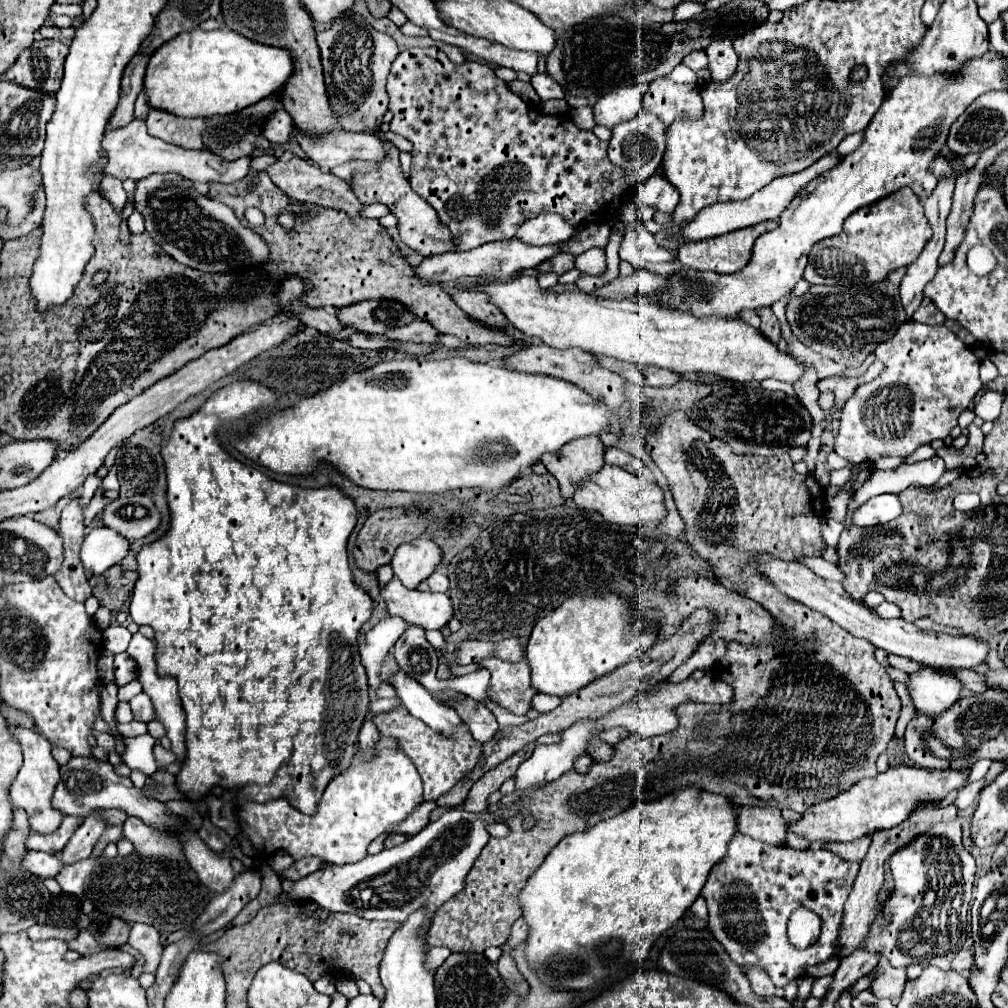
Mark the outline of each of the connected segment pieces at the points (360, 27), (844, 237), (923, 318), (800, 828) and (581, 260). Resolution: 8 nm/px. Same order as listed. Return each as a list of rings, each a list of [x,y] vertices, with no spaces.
[[[352,13],[338,17],[330,29],[320,31],[316,37],[322,51],[328,97],[332,97],[332,109],[340,113],[342,129],[352,133],[364,133],[370,129],[376,137],[380,137],[380,141],[386,141],[386,137],[380,133],[380,125],[384,113],[388,111],[386,77],[392,61],[398,57],[396,41],[372,29],[362,17]]]
[[[900,189],[900,191],[892,193],[890,197],[884,197],[876,203],[866,205],[866,207],[858,209],[856,213],[852,213],[852,217],[848,217],[848,221],[844,223],[844,229],[840,235],[830,237],[828,241],[816,243],[808,255],[804,279],[810,285],[816,285],[816,283],[818,285],[854,285],[854,283],[884,281],[890,271],[916,261],[916,257],[920,257],[920,253],[922,253],[924,245],[930,241],[930,237],[932,237],[932,229],[924,217],[924,207],[922,207],[920,199],[916,197],[916,193],[912,193],[912,189]]]
[[[924,297],[922,305],[916,309],[912,319],[920,321],[920,323],[944,323],[946,321],[946,317],[940,313],[940,309],[936,309],[936,305],[932,305],[932,301],[928,301],[926,297]]]
[[[896,765],[896,767],[890,767],[886,773],[878,773],[872,779],[858,781],[856,785],[852,785],[848,791],[840,793],[834,799],[810,805],[796,823],[786,825],[786,831],[810,843],[854,841],[856,837],[900,825],[920,803],[944,799],[952,789],[962,787],[966,777],[968,777],[968,771],[966,773],[956,771],[956,769],[930,771],[930,769],[920,769],[920,767]]]
[[[588,249],[574,257],[574,267],[584,275],[600,275],[606,271],[606,255],[602,249]]]

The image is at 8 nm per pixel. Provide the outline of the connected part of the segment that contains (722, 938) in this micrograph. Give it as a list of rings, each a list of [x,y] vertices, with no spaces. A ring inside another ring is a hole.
[[[736,833],[728,843],[726,857],[714,865],[702,889],[702,897],[706,897],[708,903],[708,927],[714,933],[714,937],[724,945],[724,949],[728,951],[734,963],[738,963],[740,967],[762,967],[770,975],[776,987],[786,987],[790,981],[804,977],[806,967],[820,965],[834,955],[838,935],[840,935],[840,925],[842,925],[844,903],[852,891],[852,883],[858,875],[858,869],[860,863],[844,861],[842,857],[826,849],[796,851],[786,845],[772,847],[762,841],[750,839],[742,833]],[[800,907],[814,911],[822,919],[822,931],[818,941],[804,951],[796,949],[786,935],[788,919]]]

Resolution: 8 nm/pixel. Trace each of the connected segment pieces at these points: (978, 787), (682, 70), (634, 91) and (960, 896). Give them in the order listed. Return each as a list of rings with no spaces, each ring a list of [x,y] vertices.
[[[984,779],[966,785],[966,787],[960,791],[960,795],[958,795],[958,799],[954,801],[954,805],[956,805],[958,809],[966,809],[966,807],[970,807],[970,805],[974,803],[974,799],[980,795],[980,791],[982,791],[984,787],[986,787],[986,781],[984,781]]]
[[[684,64],[676,66],[670,74],[667,75],[669,79],[676,83],[696,83],[697,75]]]
[[[626,85],[614,89],[612,93],[606,93],[592,107],[596,123],[610,129],[622,121],[636,117],[642,109],[642,95],[644,91],[640,85]]]
[[[954,819],[950,823],[938,823],[930,833],[920,835],[912,845],[900,849],[894,857],[890,857],[890,869],[894,877],[894,889],[884,905],[884,915],[870,925],[870,931],[860,947],[864,951],[884,955],[894,967],[924,963],[940,969],[950,969],[954,953],[958,953],[962,949],[962,943],[966,941],[966,913],[976,877],[974,857],[962,847],[960,819]]]

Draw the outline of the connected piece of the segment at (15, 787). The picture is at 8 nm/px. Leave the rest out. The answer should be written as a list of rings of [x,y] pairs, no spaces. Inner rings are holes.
[[[16,727],[14,729],[14,739],[16,743],[20,745],[22,749],[22,755],[24,755],[24,763],[10,787],[10,799],[16,807],[24,807],[26,813],[28,813],[28,819],[30,819],[30,827],[40,833],[40,835],[48,835],[48,833],[54,833],[64,815],[56,809],[52,809],[52,793],[54,793],[54,787],[56,783],[60,781],[60,773],[58,773],[58,763],[54,761],[52,753],[50,753],[50,741],[46,737],[42,737],[42,733],[36,733],[36,729],[22,729],[22,727]]]

